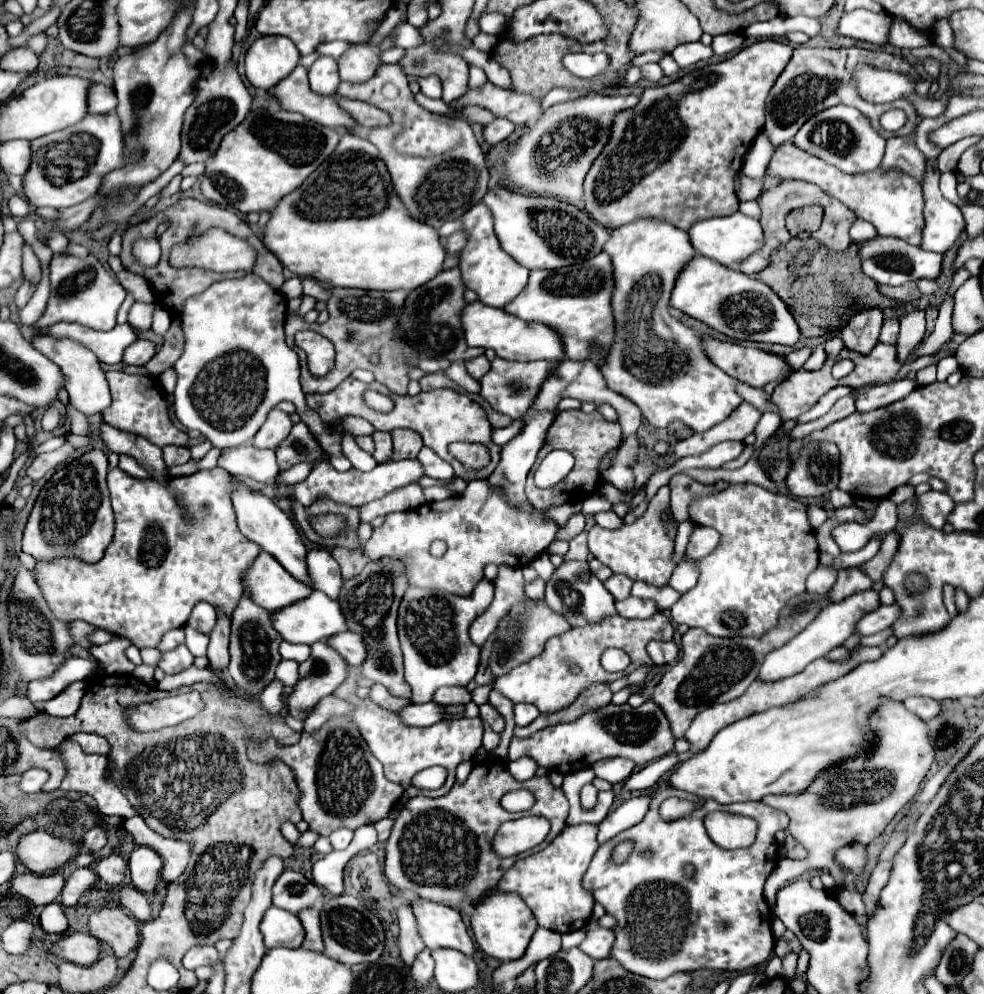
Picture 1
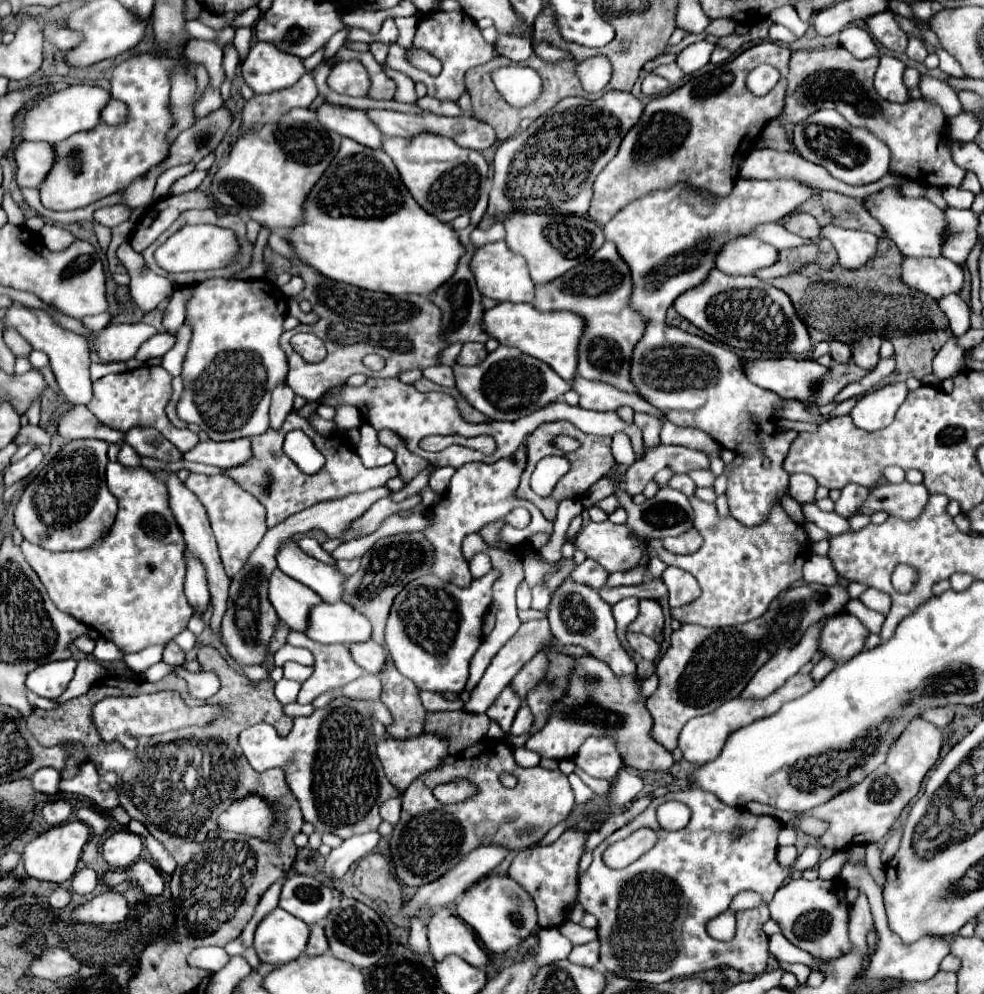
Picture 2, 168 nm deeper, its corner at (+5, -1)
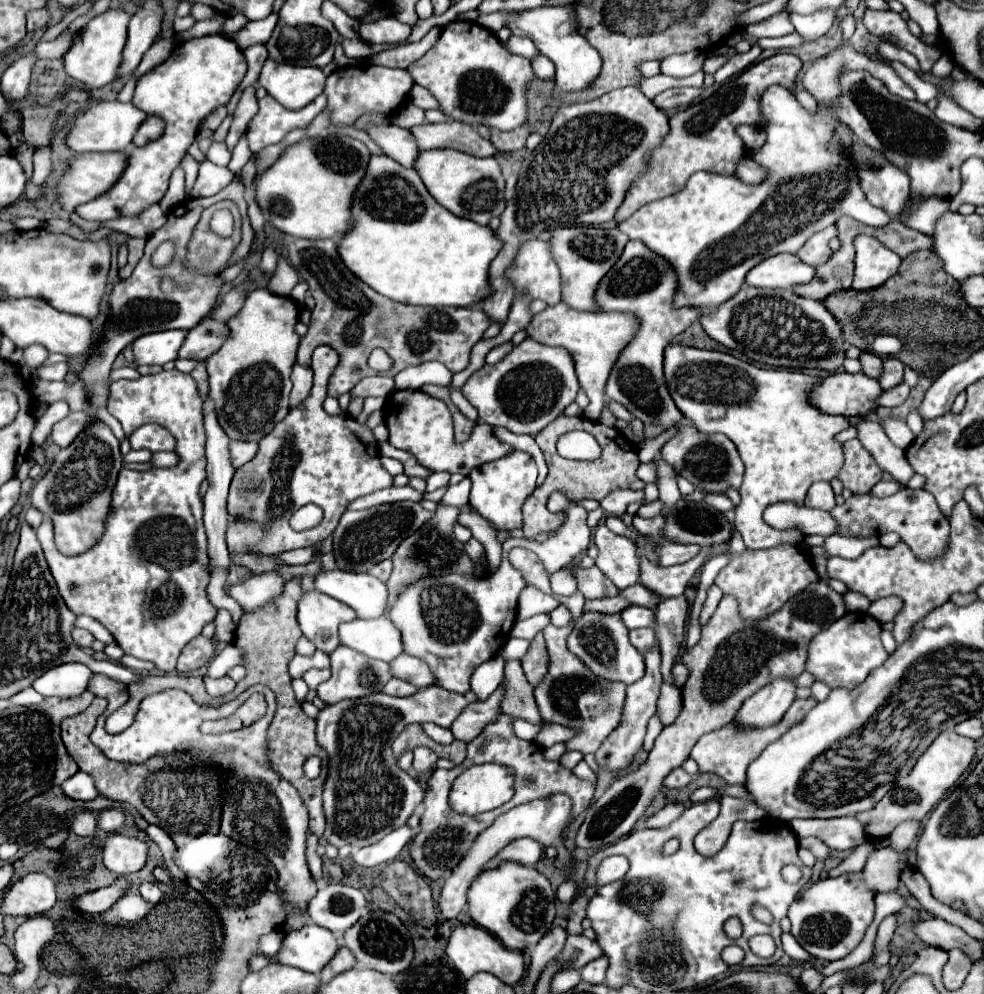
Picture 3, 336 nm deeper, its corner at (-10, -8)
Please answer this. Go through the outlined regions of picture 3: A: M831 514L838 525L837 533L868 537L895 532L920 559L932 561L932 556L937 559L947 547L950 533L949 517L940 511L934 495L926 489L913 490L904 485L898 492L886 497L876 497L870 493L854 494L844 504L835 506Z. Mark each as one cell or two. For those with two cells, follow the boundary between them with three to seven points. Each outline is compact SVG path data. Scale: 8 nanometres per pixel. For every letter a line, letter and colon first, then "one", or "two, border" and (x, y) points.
A: one

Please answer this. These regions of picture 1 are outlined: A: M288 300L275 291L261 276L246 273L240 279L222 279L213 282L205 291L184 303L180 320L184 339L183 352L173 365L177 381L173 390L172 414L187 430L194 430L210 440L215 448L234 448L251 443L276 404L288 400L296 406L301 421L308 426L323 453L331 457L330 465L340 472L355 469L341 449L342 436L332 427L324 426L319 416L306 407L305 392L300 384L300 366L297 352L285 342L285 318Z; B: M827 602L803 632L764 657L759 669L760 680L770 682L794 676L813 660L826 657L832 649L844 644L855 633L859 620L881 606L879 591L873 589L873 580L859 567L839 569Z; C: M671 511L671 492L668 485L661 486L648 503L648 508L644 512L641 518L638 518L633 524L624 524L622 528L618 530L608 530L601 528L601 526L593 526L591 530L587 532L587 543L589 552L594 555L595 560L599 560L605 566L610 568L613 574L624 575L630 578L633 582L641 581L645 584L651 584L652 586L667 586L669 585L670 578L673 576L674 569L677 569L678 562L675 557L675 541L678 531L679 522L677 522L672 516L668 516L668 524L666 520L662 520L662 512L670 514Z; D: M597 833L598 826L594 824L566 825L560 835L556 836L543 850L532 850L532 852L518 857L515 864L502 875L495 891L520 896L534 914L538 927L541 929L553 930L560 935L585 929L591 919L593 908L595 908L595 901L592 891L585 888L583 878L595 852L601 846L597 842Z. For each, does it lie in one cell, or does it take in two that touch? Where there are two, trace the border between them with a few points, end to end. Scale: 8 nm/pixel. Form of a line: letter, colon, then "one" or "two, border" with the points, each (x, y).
A: one
B: two, border (872, 587), (856, 591), (838, 601), (828, 603)
C: one
D: one

